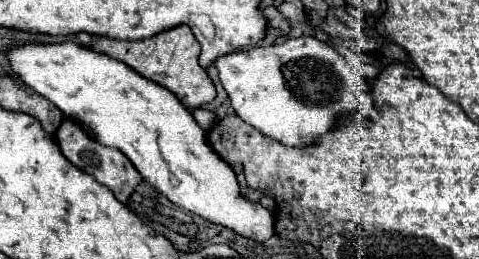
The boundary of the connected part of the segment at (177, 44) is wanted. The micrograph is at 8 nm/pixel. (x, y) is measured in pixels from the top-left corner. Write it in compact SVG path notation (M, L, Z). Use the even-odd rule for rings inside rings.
M188 25L168 29L150 39L144 39L144 41L108 41L106 37L104 39L94 37L94 49L102 51L118 61L124 61L126 65L130 65L134 71L138 71L146 79L152 79L152 81L160 83L162 87L170 89L182 101L182 105L186 105L188 109L198 109L216 97L216 87L214 87L212 79L198 65L200 43L196 41L196 37Z

